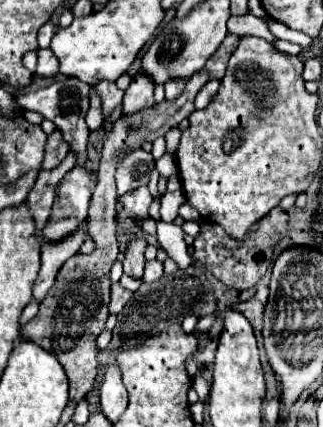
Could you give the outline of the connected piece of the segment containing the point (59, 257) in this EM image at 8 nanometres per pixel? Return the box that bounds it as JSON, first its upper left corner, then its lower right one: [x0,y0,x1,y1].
[33,229,83,303]

